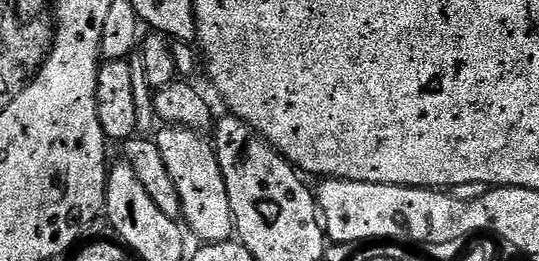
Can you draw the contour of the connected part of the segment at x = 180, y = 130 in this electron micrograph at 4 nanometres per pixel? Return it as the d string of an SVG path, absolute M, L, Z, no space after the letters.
M171 124L161 125L154 134L158 152L162 152L162 160L166 160L166 168L170 168L174 188L178 188L180 199L184 202L183 225L190 234L192 229L193 236L201 238L201 243L227 242L236 228L230 196L226 196L226 180L216 159L216 147L204 138L207 137L201 131Z

